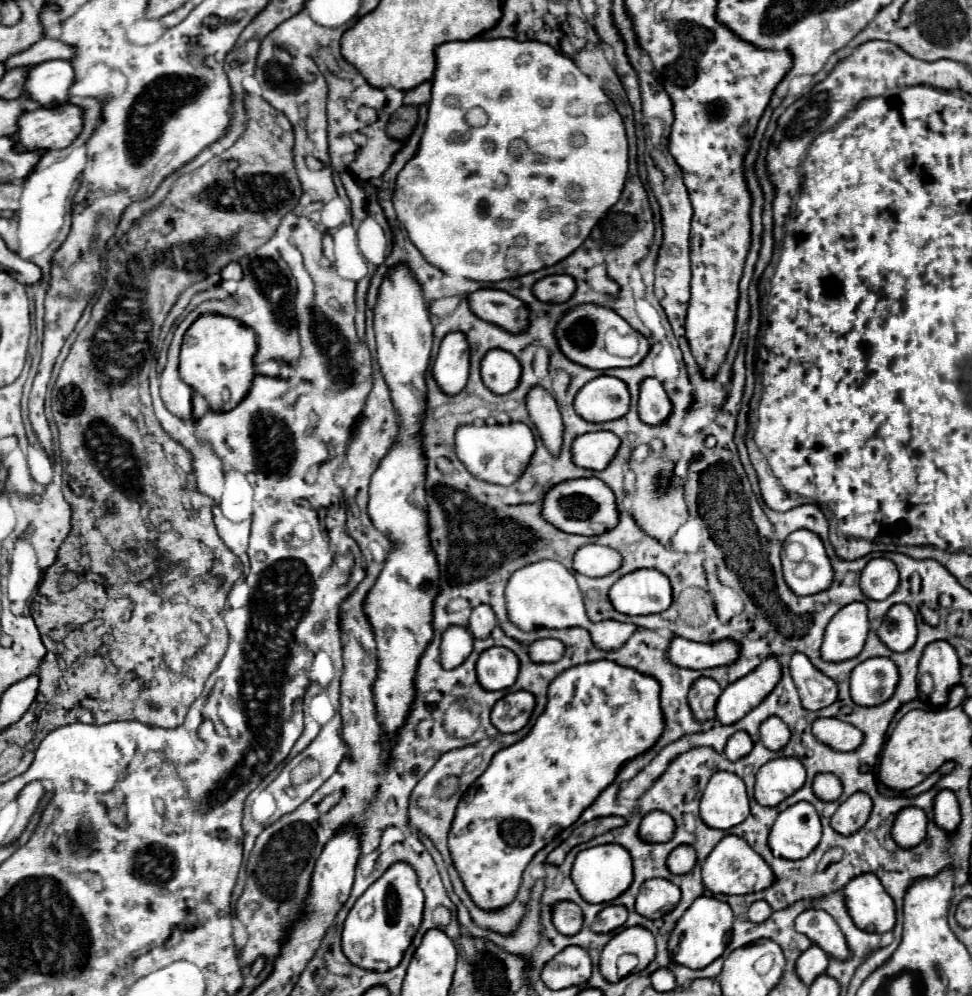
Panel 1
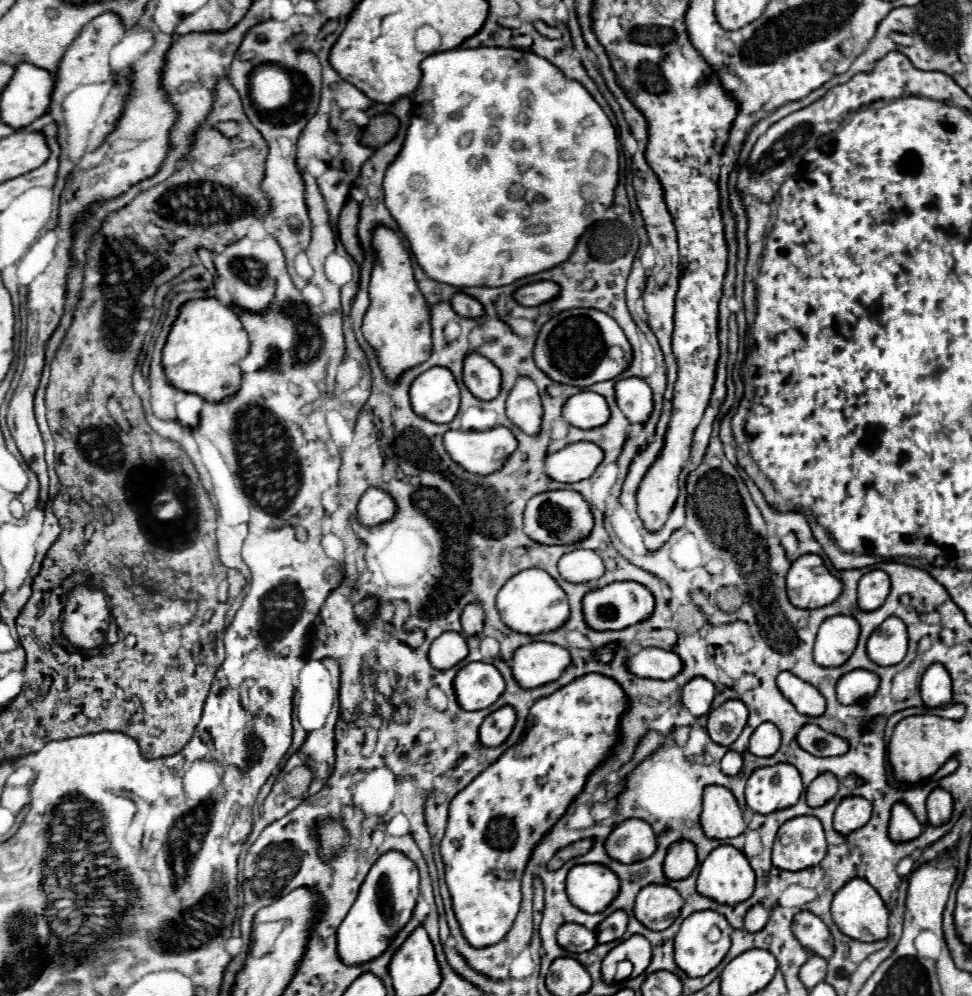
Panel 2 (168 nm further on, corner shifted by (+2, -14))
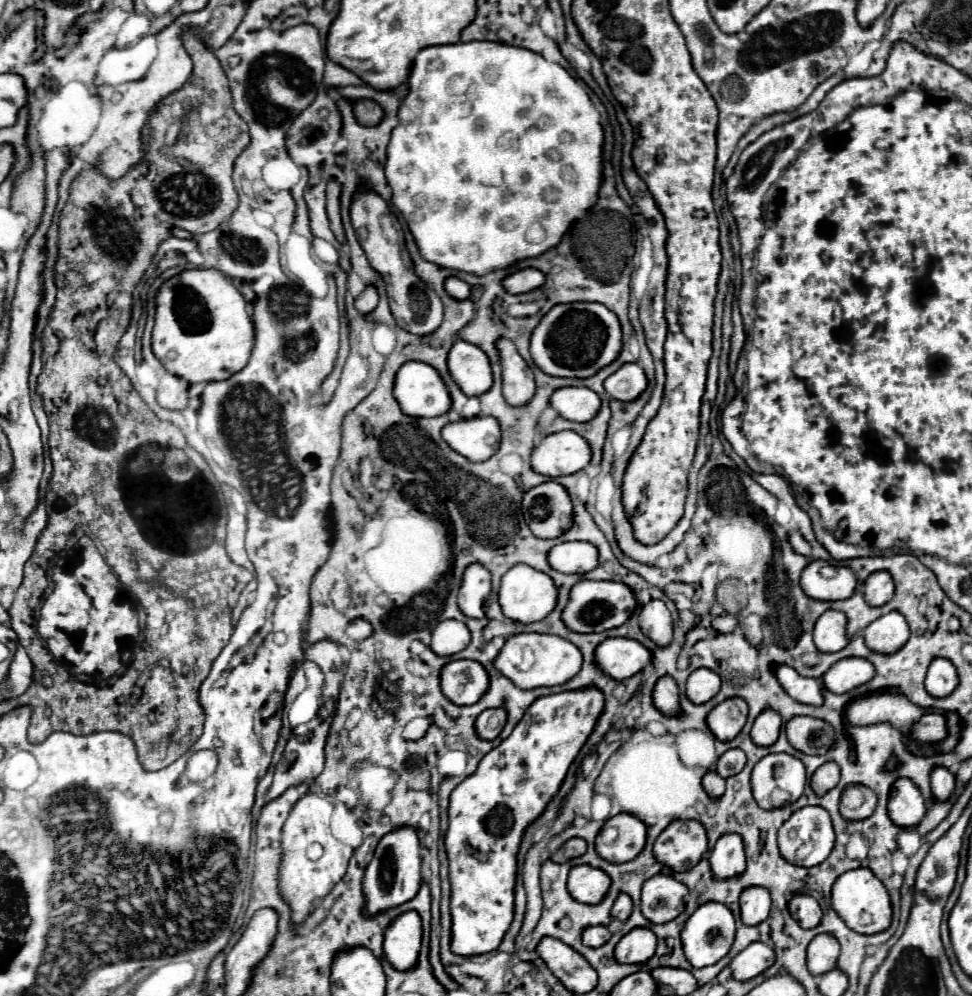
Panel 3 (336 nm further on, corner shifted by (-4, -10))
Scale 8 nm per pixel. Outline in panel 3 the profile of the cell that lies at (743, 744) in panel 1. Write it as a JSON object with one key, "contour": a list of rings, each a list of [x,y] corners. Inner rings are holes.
{"contour":[[[728,749],[728,751],[718,759],[716,771],[718,771],[718,775],[722,775],[722,777],[726,779],[726,777],[732,777],[732,775],[740,773],[744,765],[746,765],[746,755],[744,755],[744,751],[742,751],[742,749]]]}

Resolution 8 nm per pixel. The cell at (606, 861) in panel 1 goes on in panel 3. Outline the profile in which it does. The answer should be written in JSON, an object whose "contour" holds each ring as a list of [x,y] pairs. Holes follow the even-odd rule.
{"contour":[[[576,865],[568,875],[568,893],[580,903],[600,903],[610,887],[610,877],[590,865]]]}

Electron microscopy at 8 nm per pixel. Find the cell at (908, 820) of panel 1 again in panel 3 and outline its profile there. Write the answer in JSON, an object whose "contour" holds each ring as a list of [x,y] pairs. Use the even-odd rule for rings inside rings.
{"contour":[[[900,777],[892,783],[890,801],[888,801],[888,817],[904,829],[916,827],[926,815],[926,801],[912,779]]]}

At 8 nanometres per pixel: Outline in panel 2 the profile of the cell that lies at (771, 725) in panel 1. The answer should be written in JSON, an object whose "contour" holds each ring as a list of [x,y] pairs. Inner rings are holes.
{"contour":[[[762,723],[750,737],[750,753],[756,757],[772,757],[780,749],[780,731],[774,723]]]}

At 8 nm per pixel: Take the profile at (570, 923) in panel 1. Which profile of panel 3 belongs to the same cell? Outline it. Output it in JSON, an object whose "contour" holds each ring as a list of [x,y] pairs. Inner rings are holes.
{"contour":[[[598,925],[598,927],[588,927],[582,935],[582,941],[588,945],[588,947],[600,947],[604,945],[608,939],[612,937],[612,933],[608,931],[608,927],[604,925]]]}

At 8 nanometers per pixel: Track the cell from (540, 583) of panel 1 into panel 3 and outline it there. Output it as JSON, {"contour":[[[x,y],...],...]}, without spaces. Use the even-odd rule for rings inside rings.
{"contour":[[[514,565],[512,569],[508,569],[502,575],[502,583],[500,583],[500,593],[498,595],[500,595],[502,613],[508,619],[524,623],[524,625],[542,621],[556,607],[554,581],[546,573],[540,573],[540,571],[536,571],[532,567],[526,567],[526,565]]]}

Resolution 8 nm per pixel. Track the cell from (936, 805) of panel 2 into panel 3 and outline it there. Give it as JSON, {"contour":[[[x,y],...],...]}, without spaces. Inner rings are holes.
{"contour":[[[934,767],[930,773],[930,783],[936,801],[946,801],[954,791],[954,775],[946,767]]]}

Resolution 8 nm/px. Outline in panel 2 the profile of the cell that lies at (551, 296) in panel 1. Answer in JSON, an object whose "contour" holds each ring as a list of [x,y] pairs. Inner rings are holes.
{"contour":[[[538,281],[538,283],[530,283],[530,285],[520,287],[514,293],[514,299],[520,305],[526,305],[526,307],[538,307],[542,303],[548,303],[548,301],[556,299],[558,293],[560,293],[560,287],[556,283],[552,283],[552,281]]]}

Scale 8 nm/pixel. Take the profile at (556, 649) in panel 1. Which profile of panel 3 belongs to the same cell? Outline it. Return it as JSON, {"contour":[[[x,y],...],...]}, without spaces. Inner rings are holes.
{"contour":[[[520,633],[506,639],[498,657],[494,659],[494,667],[508,677],[520,689],[536,689],[536,687],[552,687],[562,685],[572,679],[582,667],[582,653],[570,641],[558,635],[544,633]]]}

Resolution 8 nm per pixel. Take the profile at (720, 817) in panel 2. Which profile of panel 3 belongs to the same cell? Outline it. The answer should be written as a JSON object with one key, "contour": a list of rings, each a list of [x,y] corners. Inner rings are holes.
{"contour":[[[708,771],[708,773],[702,777],[702,785],[704,785],[704,789],[706,789],[706,793],[708,793],[710,797],[720,797],[720,795],[724,793],[724,789],[726,789],[724,779],[722,779],[716,771]]]}

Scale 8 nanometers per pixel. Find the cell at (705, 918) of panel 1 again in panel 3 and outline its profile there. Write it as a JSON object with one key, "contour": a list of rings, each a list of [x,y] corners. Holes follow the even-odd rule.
{"contour":[[[704,903],[700,905],[684,923],[682,929],[682,945],[684,955],[692,963],[692,967],[706,967],[720,961],[734,943],[734,915],[722,903]]]}

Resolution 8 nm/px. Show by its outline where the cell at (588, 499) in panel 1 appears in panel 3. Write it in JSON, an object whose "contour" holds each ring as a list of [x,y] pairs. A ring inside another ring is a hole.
{"contour":[[[548,481],[524,493],[522,515],[536,537],[552,539],[570,529],[572,503],[560,483]]]}

